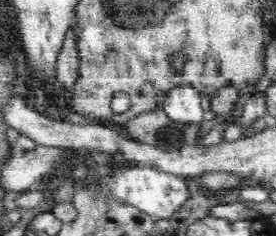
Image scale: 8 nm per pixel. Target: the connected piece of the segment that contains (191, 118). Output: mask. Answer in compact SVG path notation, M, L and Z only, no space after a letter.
M183 84L165 94L161 108L176 122L199 124L204 121L201 97L202 94L192 85Z

